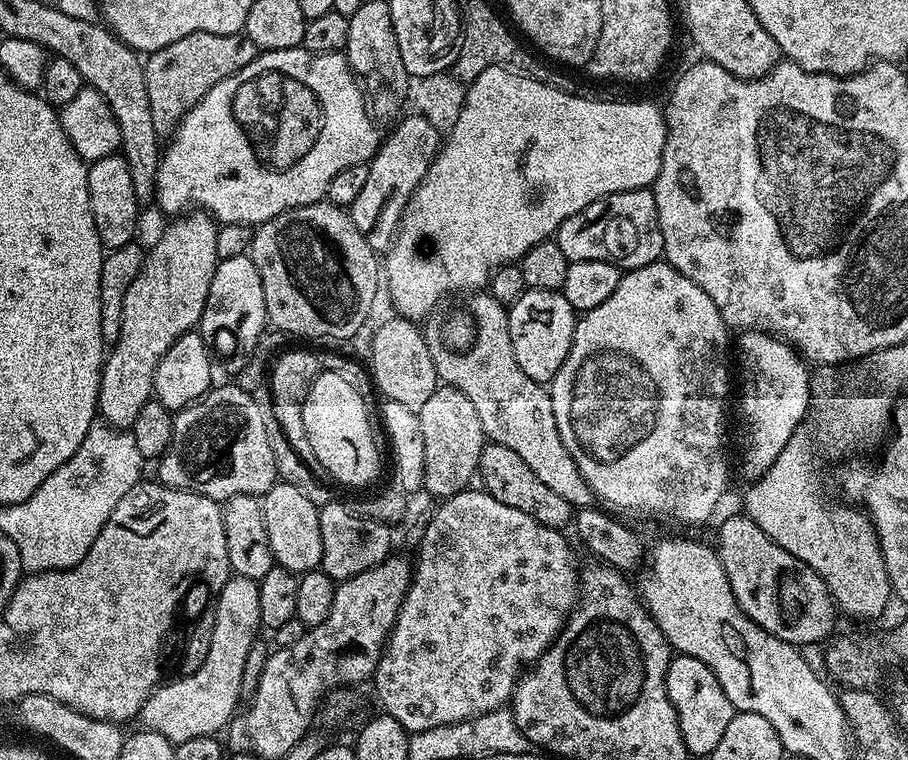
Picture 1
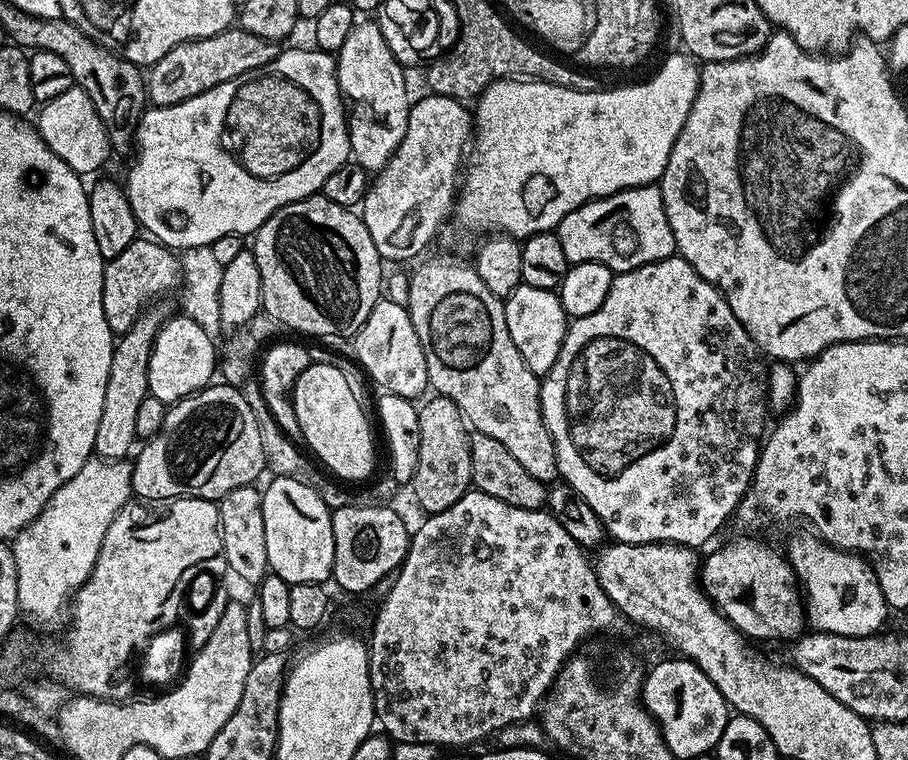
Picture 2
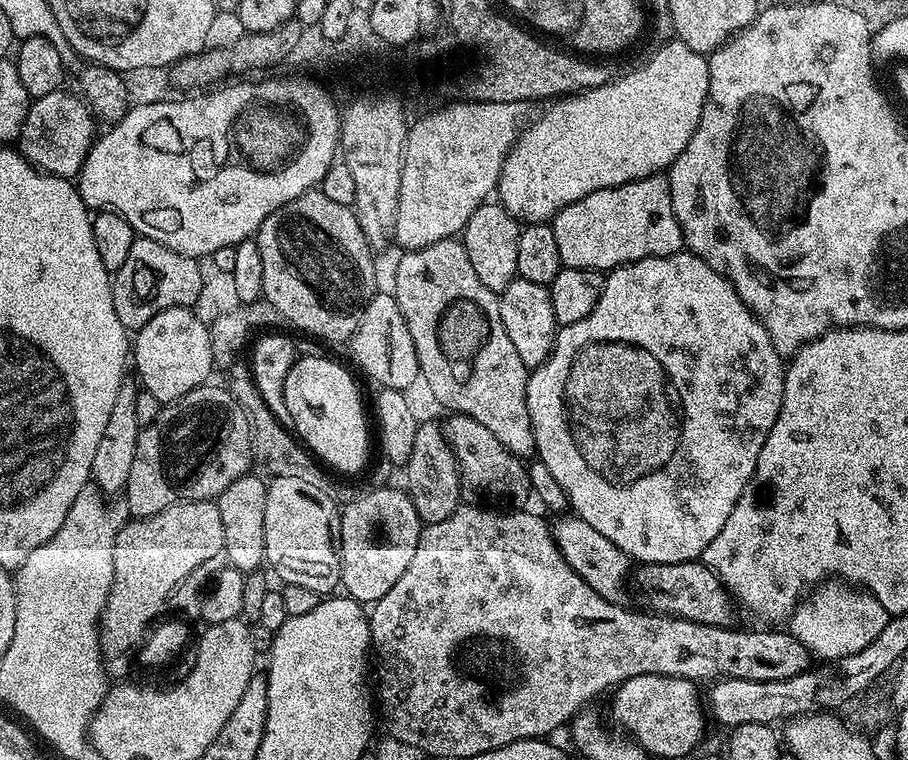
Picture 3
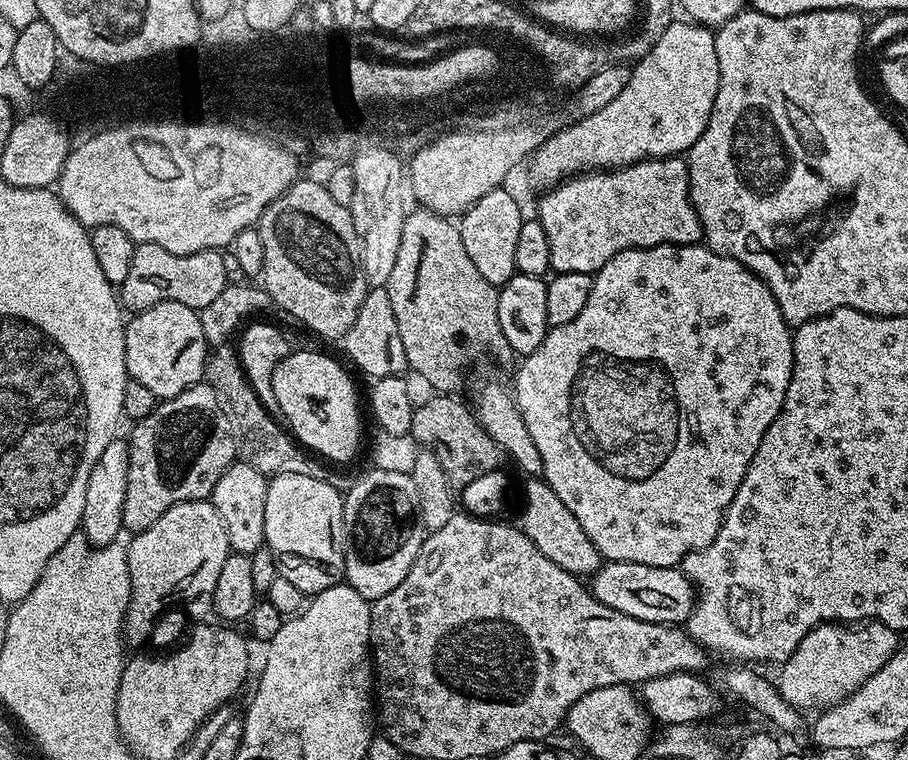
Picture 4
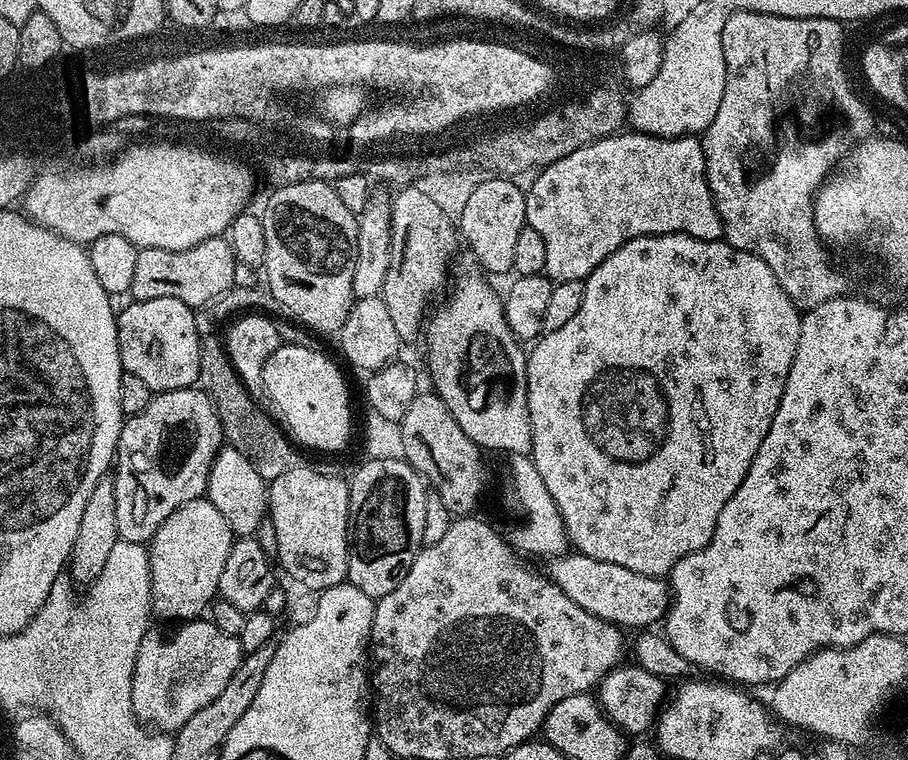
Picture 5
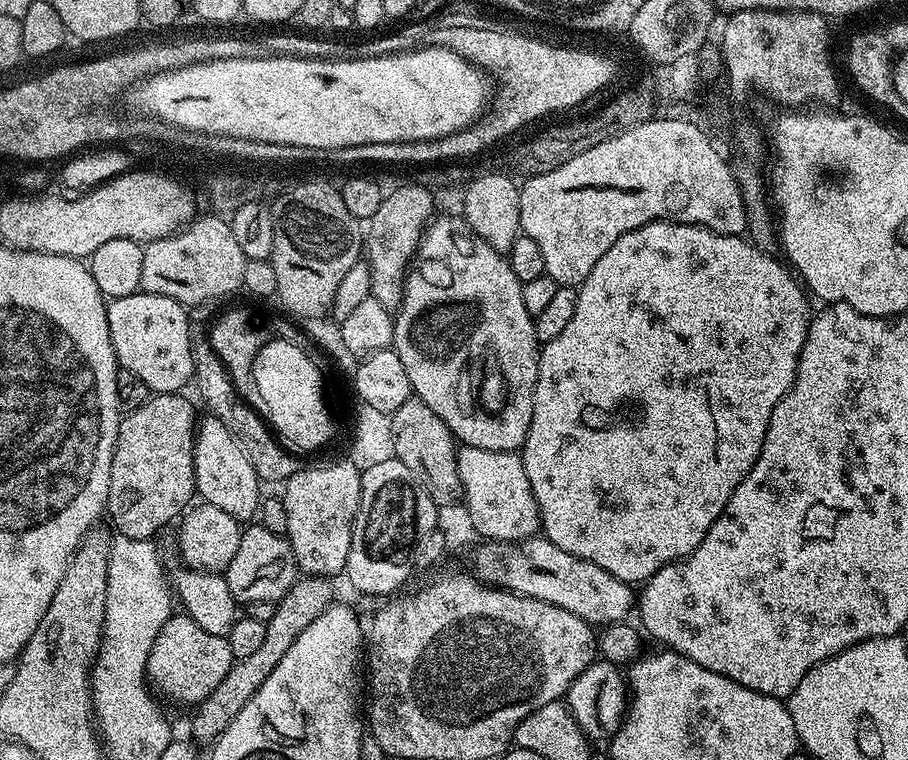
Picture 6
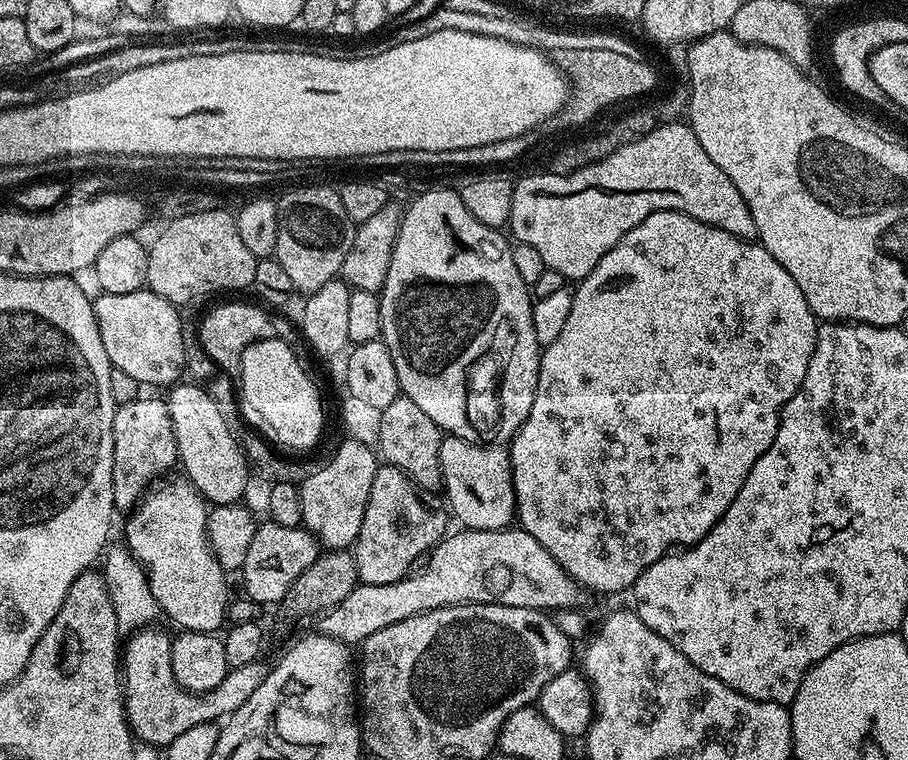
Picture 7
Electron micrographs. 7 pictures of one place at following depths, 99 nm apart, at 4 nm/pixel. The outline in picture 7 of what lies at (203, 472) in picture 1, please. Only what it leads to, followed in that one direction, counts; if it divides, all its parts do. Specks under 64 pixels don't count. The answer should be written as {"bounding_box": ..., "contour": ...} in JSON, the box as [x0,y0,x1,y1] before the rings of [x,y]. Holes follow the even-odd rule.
{"bounding_box":[112,394,178,510],"contour":[[[147,394],[134,402],[116,405],[114,414],[114,462],[112,463],[112,489],[117,509],[131,510],[140,503],[145,492],[178,464],[176,439],[167,403]]]}

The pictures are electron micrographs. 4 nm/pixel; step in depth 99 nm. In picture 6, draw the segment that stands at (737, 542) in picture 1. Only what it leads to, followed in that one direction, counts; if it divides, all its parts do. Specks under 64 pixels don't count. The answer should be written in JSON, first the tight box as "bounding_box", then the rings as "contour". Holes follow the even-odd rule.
{"bounding_box":[471,535,633,626],"contour":[[[543,535],[516,540],[512,544],[484,542],[481,545],[472,556],[471,568],[481,584],[562,606],[593,626],[615,624],[623,621],[631,608],[633,611],[633,585],[614,578],[600,566],[594,566],[594,562],[586,562],[574,554],[566,554],[566,550],[558,550],[558,546],[544,539]]]}

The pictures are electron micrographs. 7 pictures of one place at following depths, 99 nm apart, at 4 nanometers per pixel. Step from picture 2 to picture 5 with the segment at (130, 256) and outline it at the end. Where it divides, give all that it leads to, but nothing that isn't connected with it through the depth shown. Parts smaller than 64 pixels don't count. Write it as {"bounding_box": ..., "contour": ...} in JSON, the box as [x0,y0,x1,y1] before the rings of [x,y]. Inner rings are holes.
{"bounding_box":[130,236,237,310],"contour":[[[215,236],[198,242],[186,250],[162,250],[142,248],[134,269],[134,282],[130,293],[132,300],[150,298],[178,298],[194,310],[211,297],[217,296],[234,284],[234,268],[237,262],[227,239]]]}

